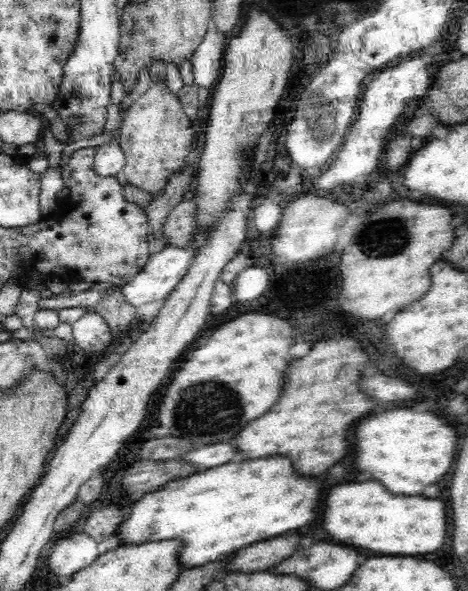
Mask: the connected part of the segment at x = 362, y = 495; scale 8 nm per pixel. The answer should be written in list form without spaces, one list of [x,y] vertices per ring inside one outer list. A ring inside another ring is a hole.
[[[377,482],[345,483],[327,493],[323,507],[323,527],[335,539],[357,549],[367,549],[381,555],[417,555],[433,553],[447,541],[447,503],[443,499],[407,497],[390,494]]]

